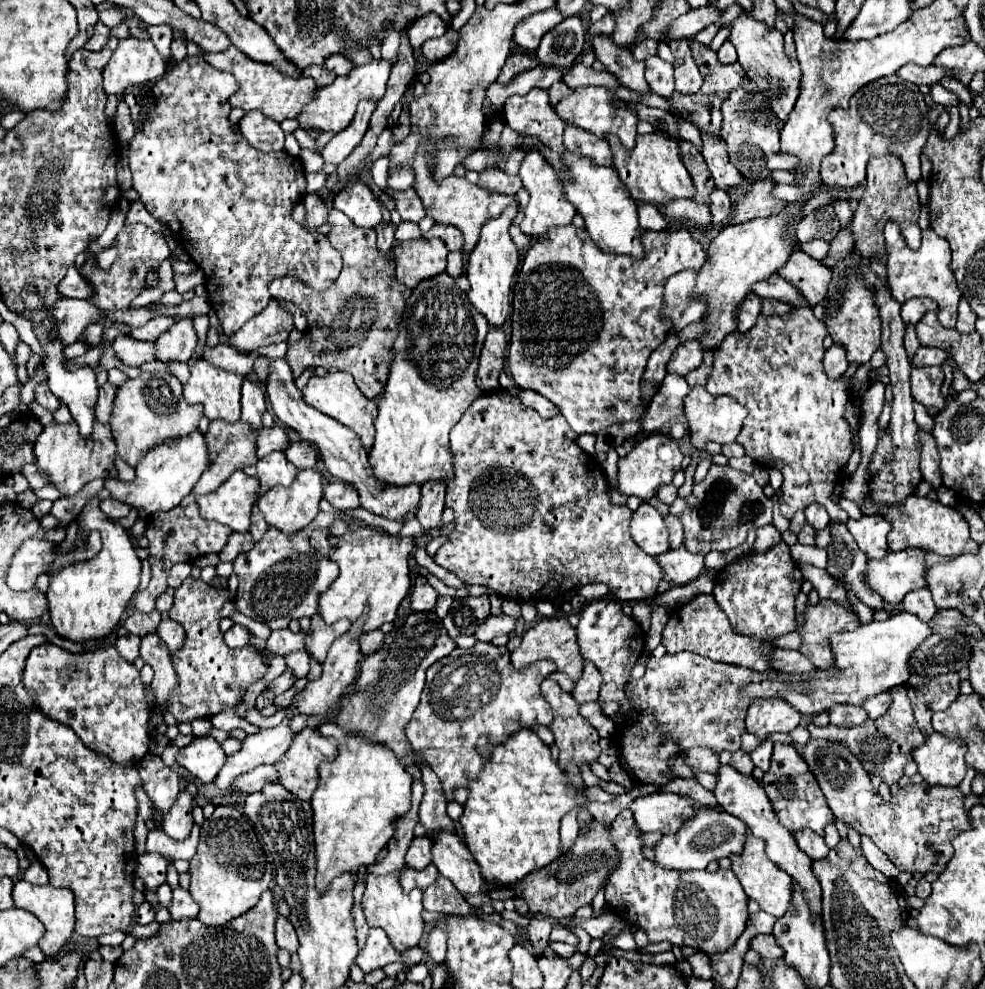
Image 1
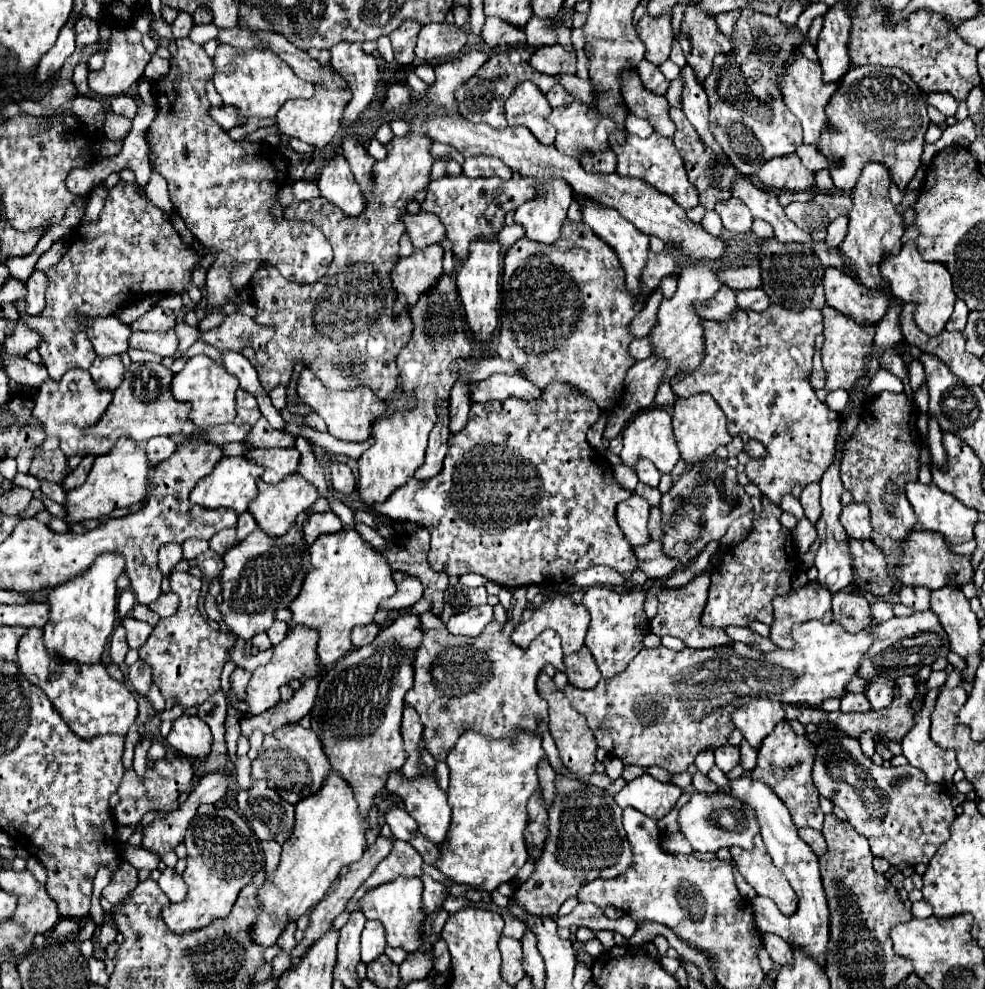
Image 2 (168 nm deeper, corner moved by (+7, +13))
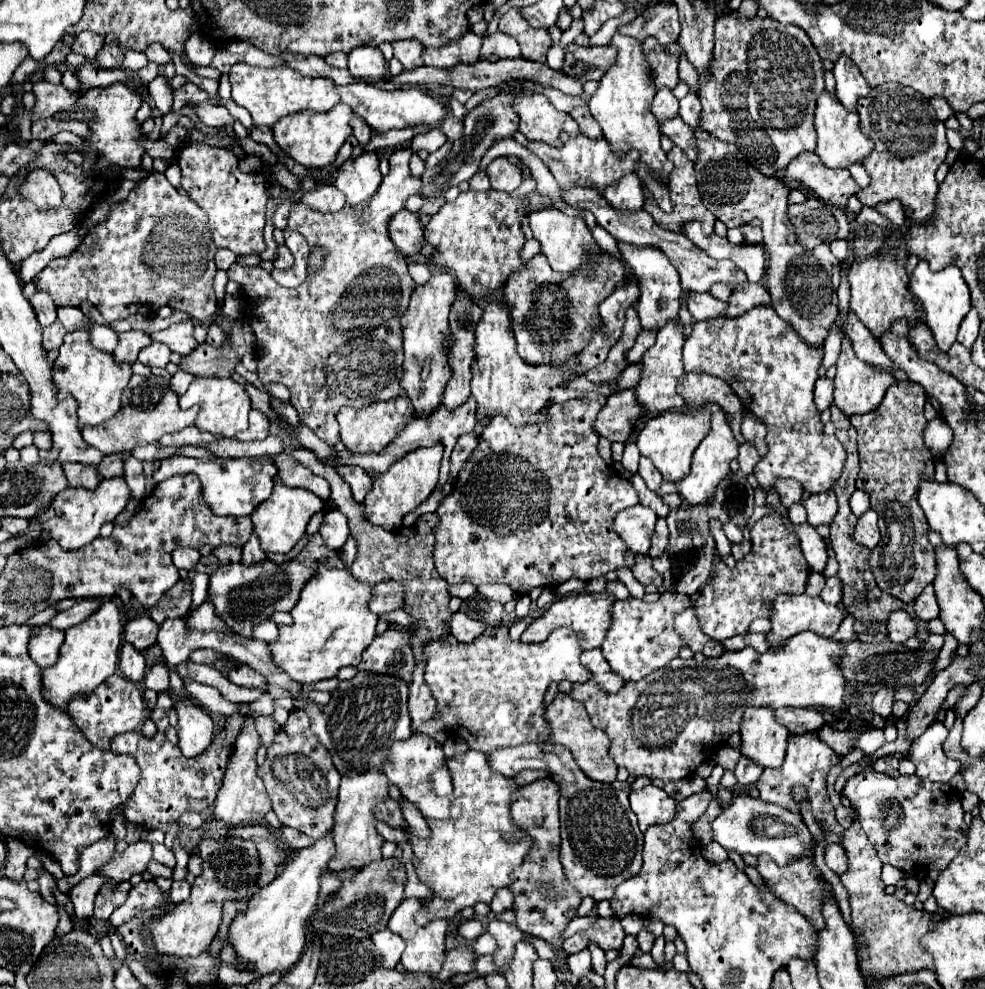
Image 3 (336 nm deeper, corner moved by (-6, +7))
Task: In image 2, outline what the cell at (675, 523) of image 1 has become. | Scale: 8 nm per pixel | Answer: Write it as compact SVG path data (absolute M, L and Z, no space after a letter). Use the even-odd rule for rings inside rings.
M651 508L651 516L649 516L649 534L651 540L659 540L663 530L661 530L661 512L657 508Z

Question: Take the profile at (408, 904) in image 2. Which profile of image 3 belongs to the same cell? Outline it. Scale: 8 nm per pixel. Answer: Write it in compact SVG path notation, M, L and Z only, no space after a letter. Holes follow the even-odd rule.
M404 898L400 902L400 906L394 910L394 914L388 920L388 928L396 934L400 934L406 942L406 950L402 954L402 964L406 966L406 970L410 972L438 972L444 960L446 948L446 932L448 928L448 920L435 919L432 924L420 926L414 920L414 914L420 912L420 904L424 904L422 898Z

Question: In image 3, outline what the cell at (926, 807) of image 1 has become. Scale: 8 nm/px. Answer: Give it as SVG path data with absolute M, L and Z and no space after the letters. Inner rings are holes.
M864 768L860 774L846 780L842 792L850 800L850 804L858 812L858 822L868 834L868 840L876 848L882 864L890 864L900 868L904 874L920 874L920 870L938 870L942 872L956 856L958 850L966 844L968 826L964 822L964 810L960 804L960 796L956 790L952 790L950 784L920 780L920 776L886 776L878 774L874 768Z

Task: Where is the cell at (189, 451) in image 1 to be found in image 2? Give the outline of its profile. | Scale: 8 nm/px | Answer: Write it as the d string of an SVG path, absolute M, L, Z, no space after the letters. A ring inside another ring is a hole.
M119 438L117 444L107 454L95 458L95 464L93 464L85 484L79 488L67 490L67 500L65 500L67 518L65 518L65 522L69 526L81 524L85 520L107 516L115 508L129 508L135 502L145 502L149 468L151 466L147 464L145 450L141 446L135 446L135 442L129 438Z

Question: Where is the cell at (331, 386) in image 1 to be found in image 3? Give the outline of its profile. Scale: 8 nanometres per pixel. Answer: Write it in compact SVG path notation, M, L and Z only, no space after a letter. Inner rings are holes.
M400 396L398 400L392 402L378 402L368 408L348 408L344 406L338 412L338 422L340 422L340 438L344 446L352 452L382 452L394 438L396 432L412 418L412 404L408 396Z

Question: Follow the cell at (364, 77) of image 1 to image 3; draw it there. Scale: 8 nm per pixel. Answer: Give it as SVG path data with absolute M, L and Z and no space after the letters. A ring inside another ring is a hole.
M336 104L336 108L328 112L308 112L308 110L294 112L290 116L284 116L272 126L274 140L298 164L304 164L308 168L326 166L336 160L342 144L346 142L348 136L352 136L352 126L350 126L352 116L354 112L346 104Z

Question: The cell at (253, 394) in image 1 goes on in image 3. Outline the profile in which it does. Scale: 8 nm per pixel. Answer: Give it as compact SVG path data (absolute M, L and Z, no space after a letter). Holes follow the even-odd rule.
M252 408L250 412L250 426L242 434L238 434L238 440L264 440L270 434L270 420L260 410Z

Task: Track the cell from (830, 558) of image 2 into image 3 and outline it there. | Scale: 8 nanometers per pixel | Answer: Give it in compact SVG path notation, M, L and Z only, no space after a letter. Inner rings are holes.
M832 576L826 580L826 586L824 586L820 598L828 604L840 604L842 602L842 584L840 584L838 576Z

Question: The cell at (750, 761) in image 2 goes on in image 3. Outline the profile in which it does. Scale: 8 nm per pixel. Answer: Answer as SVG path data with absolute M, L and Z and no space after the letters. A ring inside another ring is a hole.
M746 756L740 758L734 774L736 774L736 780L738 784L742 786L748 786L748 784L756 784L756 780L762 776L762 768L758 764L752 764L752 760L746 760Z

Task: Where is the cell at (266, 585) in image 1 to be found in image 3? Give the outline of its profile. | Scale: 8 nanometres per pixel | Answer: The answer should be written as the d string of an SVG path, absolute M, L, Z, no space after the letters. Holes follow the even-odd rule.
M302 552L294 558L292 564L276 564L270 558L246 566L242 562L220 566L210 576L210 600L216 606L216 614L240 636L252 640L254 626L266 620L272 620L272 614L278 610L292 610L300 598L300 590L314 576L312 558Z

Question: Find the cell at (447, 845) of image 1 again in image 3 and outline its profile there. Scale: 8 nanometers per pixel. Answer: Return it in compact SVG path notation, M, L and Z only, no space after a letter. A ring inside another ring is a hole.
M414 734L408 740L392 744L390 756L384 762L384 774L394 786L400 788L402 796L422 812L424 818L448 820L452 810L452 780L446 766L446 756L436 740L424 734Z

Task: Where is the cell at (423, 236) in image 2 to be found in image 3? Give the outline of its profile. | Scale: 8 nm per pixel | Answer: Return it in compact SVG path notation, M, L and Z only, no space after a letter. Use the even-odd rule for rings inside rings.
M400 210L396 216L392 216L388 230L392 242L404 256L420 254L420 248L426 244L424 226L418 214L412 214L408 210Z

